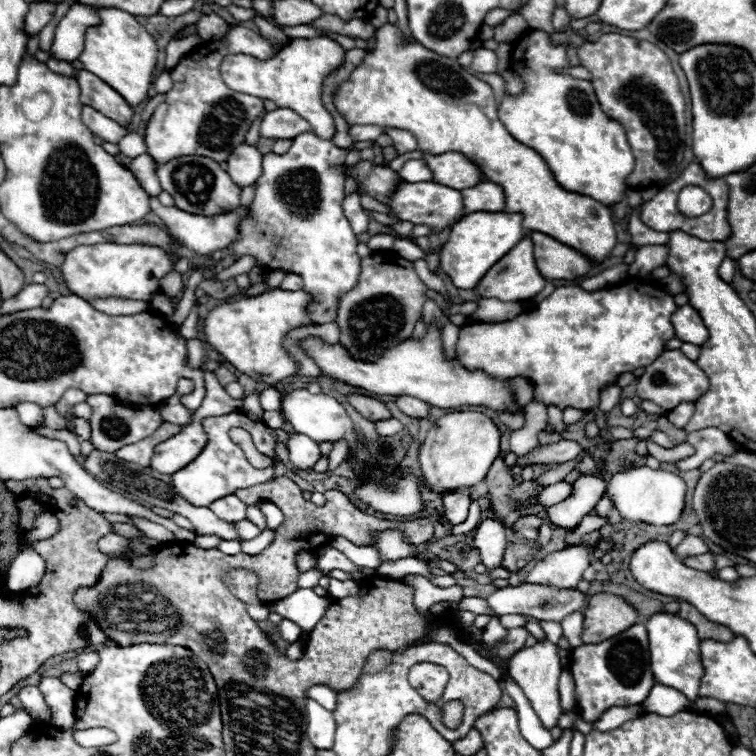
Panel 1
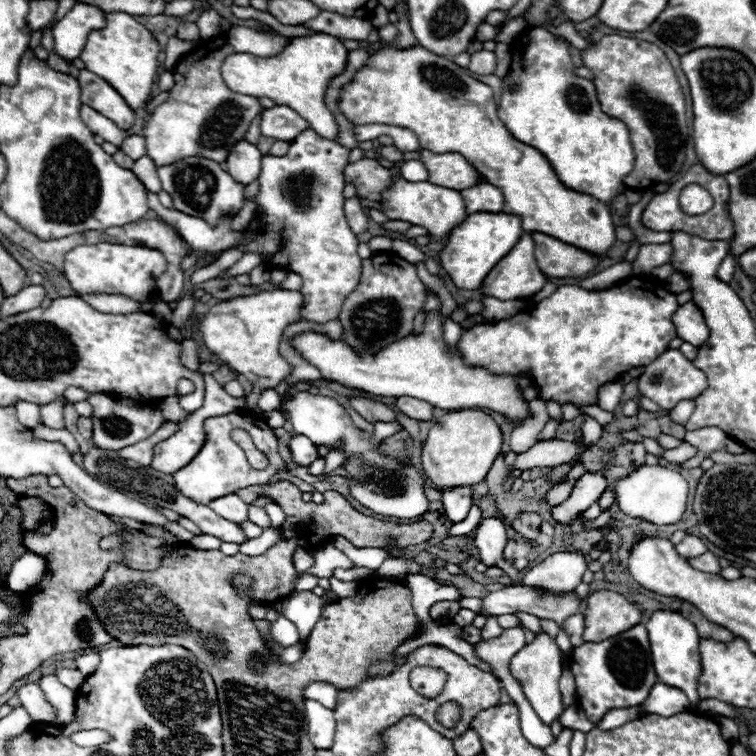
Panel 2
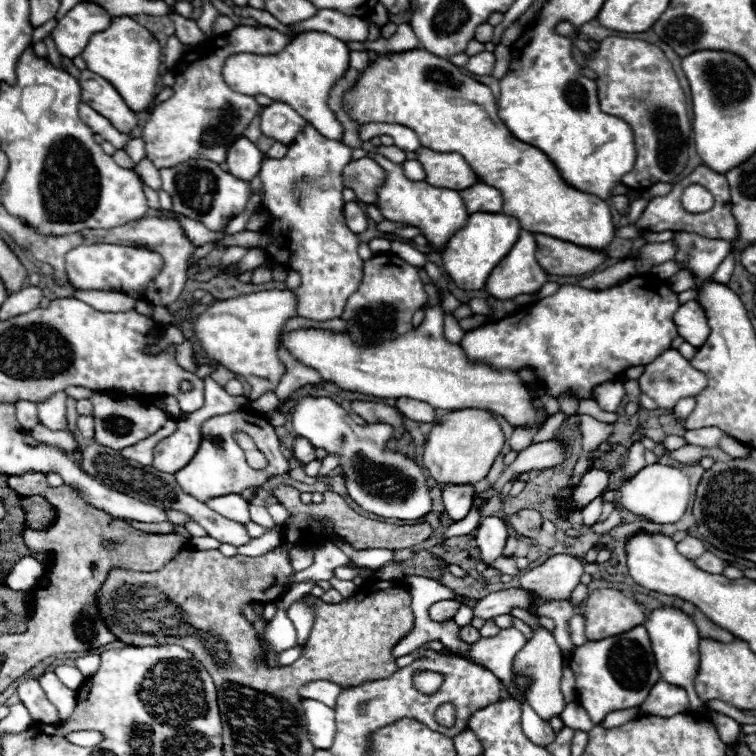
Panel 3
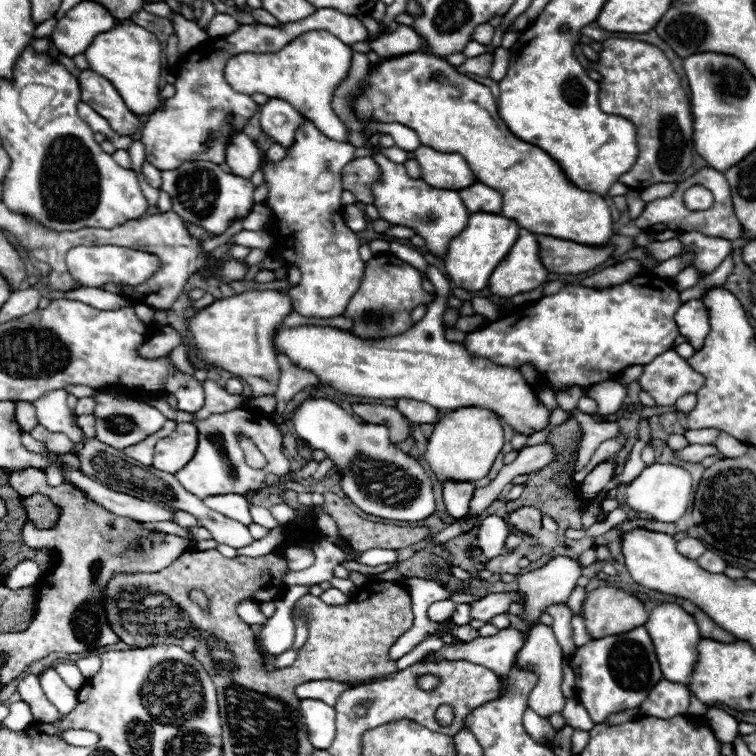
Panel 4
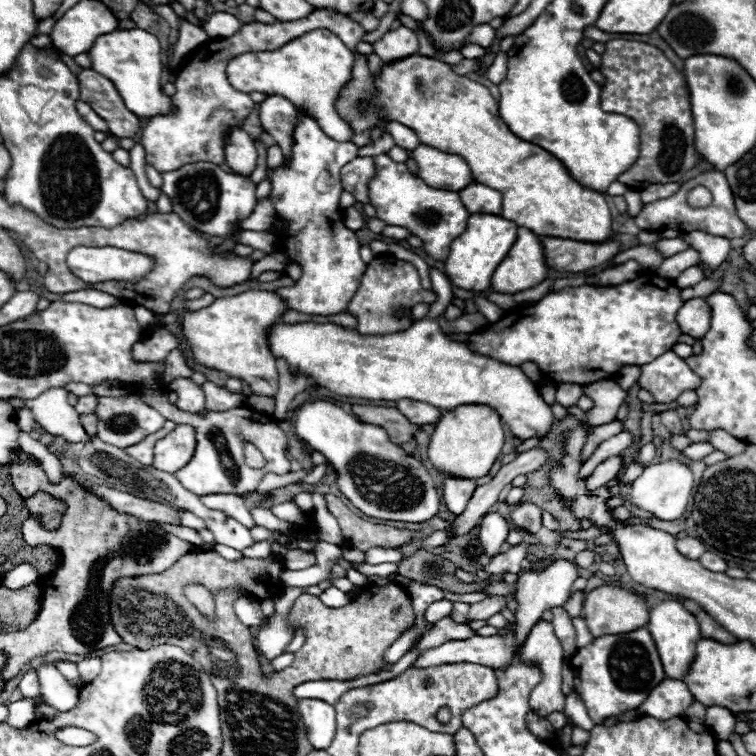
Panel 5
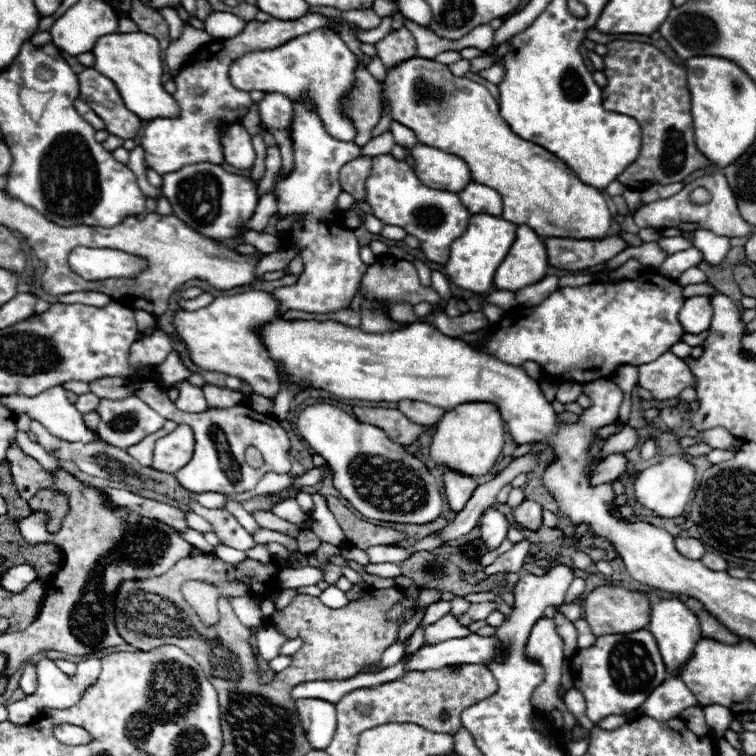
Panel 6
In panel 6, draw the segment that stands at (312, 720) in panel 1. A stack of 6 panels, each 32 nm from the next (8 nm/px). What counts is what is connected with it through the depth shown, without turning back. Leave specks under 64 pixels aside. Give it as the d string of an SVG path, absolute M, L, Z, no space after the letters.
M318 698L296 700L296 712L304 726L306 738L314 750L324 750L336 732L336 708L334 704Z

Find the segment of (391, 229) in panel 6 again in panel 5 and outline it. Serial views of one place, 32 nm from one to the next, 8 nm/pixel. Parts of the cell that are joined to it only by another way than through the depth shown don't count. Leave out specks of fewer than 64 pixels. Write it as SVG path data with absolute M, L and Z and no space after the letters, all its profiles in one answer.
M386 226L382 234L388 236L388 238L394 238L394 240L404 240L404 238L412 236L410 230L406 230L406 228L402 228L402 226Z

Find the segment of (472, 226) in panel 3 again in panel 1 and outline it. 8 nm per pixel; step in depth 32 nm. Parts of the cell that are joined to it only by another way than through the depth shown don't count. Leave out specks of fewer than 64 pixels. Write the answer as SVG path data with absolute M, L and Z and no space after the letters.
M514 212L466 214L450 228L448 242L442 246L442 252L440 252L440 270L450 276L456 288L472 290L476 282L488 272L488 268L494 266L504 254L508 254L524 236L526 236L526 230L522 226L520 212L518 214Z

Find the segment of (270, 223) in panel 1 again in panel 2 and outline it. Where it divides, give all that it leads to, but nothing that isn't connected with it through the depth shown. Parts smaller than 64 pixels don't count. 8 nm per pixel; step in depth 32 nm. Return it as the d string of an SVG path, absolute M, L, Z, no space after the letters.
M314 130L298 134L288 154L266 154L262 158L260 190L254 210L260 226L256 230L246 226L244 232L252 234L252 238L236 246L242 252L258 252L264 264L272 268L300 274L304 282L300 288L304 294L302 314L320 324L338 318L342 300L358 286L362 274L362 260L356 252L358 238L350 230L342 210L344 194L340 198L348 154L348 148L320 138Z

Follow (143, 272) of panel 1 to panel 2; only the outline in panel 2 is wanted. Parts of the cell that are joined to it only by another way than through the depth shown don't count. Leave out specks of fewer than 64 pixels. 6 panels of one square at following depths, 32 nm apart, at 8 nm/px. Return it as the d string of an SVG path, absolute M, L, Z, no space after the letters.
M94 244L76 246L66 254L64 274L76 294L122 294L132 300L148 300L156 286L156 278L166 272L166 258L156 248L124 246L124 244Z

